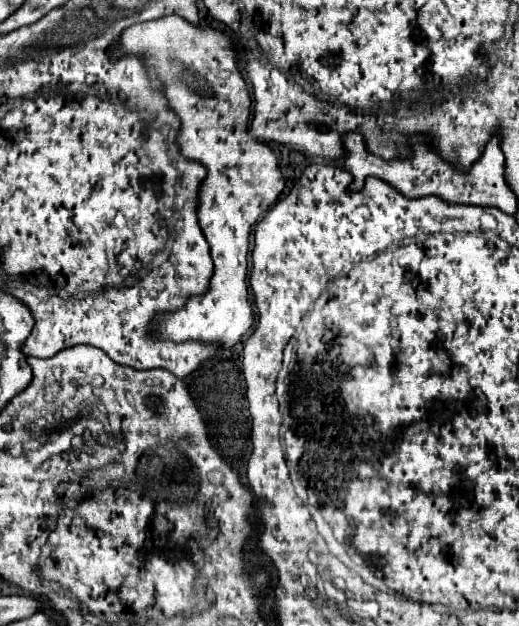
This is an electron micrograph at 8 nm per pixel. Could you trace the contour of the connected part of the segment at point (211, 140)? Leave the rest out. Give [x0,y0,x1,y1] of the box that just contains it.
[110,16,284,348]

